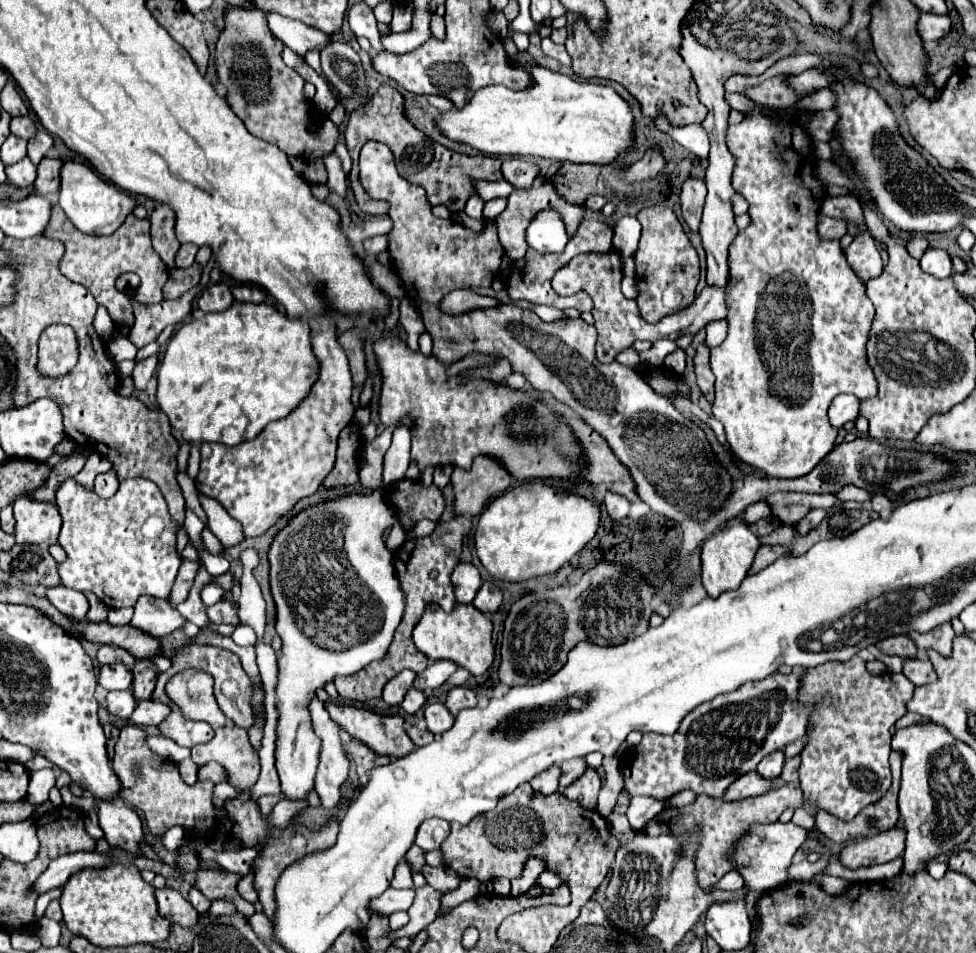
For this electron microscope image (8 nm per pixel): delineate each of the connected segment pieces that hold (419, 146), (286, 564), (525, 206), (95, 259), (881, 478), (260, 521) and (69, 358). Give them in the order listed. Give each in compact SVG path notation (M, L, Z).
M380 85L380 89L372 95L372 99L366 105L352 111L348 125L344 129L344 137L346 137L346 147L352 155L352 171L350 171L352 189L354 189L360 209L368 215L386 215L388 213L388 203L368 197L360 183L360 177L358 177L358 155L360 155L362 145L370 139L382 141L392 149L400 175L404 179L408 179L410 183L424 187L430 205L444 205L450 211L462 211L468 195L474 191L472 179L486 179L486 181L502 179L502 171L500 171L502 159L488 157L488 155L470 156L456 153L440 143L432 141L426 133L416 129L414 123L404 113L404 95L390 85Z
M380 489L370 493L348 493L302 509L274 535L270 543L270 591L276 603L276 633L282 639L276 683L276 769L282 793L288 799L306 799L308 791L314 787L322 743L320 737L314 735L308 705L316 697L316 689L324 689L324 685L338 675L346 677L358 673L372 661L382 659L402 621L406 595L396 577L392 553L384 543L384 531L394 523L396 515L392 515L392 507L384 503L384 493Z
M534 183L530 189L526 191L512 191L512 195L508 197L508 205L506 209L496 217L496 223L498 223L498 237L500 237L500 243L502 247L506 249L508 257L512 261L516 259L522 259L528 251L528 243L526 243L526 229L530 225L530 221L536 217L538 211L544 211L544 209L554 209L560 213L566 232L569 238L576 233L576 227L580 225L580 219L584 219L584 215L588 213L588 209L584 205L568 205L562 197L558 197L558 193L554 191L554 187L550 183Z
M58 203L52 205L52 215L48 221L48 227L44 231L50 239L60 239L66 247L64 259L60 263L60 271L76 281L82 283L96 299L96 303L106 305L112 321L116 325L134 323L130 299L114 285L116 277L120 273L138 273L140 277L140 295L136 297L140 303L160 303L162 301L162 287L168 281L168 267L162 263L158 253L150 245L150 219L138 219L134 215L128 215L128 219L108 237L96 237L96 235L84 235L80 233L64 215Z
M856 437L854 441L844 441L840 445L836 445L808 475L800 477L800 479L772 479L768 475L746 475L744 479L744 487L736 489L728 503L724 503L724 507L712 515L708 521L704 521L704 531L708 535L712 535L718 529L718 523L726 517L738 515L742 509L746 509L748 505L764 499L766 495L772 495L776 491L802 491L802 493L836 493L840 491L840 487L844 487L844 483L854 483L858 487L866 487L870 491L878 491L880 487L892 487L892 491L900 493L904 489L910 489L914 485L922 485L922 483L930 483L930 481L938 481L938 479L946 479L952 473L952 469L942 463L940 459L932 457L932 455L922 455L916 451L904 451L904 449L890 449L886 445L876 443L874 439L866 439L866 437Z
M322 317L320 333L312 341L312 349L320 364L318 381L288 417L270 423L256 439L236 447L222 443L202 443L200 447L202 463L196 487L204 495L214 497L230 517L240 521L246 537L262 535L302 497L318 489L334 467L338 435L354 415L348 359L336 341L336 329L330 317Z
M50 325L40 335L38 371L40 375L60 377L78 363L76 333L68 325Z

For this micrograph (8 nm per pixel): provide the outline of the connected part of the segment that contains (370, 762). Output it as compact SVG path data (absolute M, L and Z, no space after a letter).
M352 741L348 747L346 747L348 755L354 759L356 763L356 771L358 771L358 783L360 785L366 785L368 777L368 769L372 767L378 767L378 765L386 765L390 759L388 757L382 757L382 755L376 755L372 749L368 749L366 745L358 743L358 741Z

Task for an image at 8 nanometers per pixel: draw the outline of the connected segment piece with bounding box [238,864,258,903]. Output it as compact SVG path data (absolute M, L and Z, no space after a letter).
M252 864L251 871L248 875L244 875L240 881L238 881L238 893L250 901L250 903L256 903L258 901L258 895L256 895L256 889L254 889L254 881L252 881Z

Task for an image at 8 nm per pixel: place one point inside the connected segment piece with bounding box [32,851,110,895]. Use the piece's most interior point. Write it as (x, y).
(60, 869)

